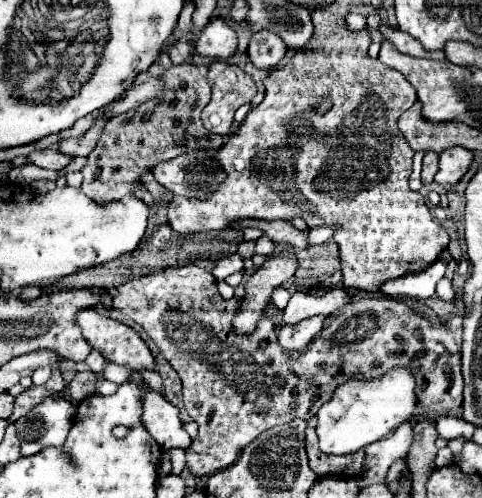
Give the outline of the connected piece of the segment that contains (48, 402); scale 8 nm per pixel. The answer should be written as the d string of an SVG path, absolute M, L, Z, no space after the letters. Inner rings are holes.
M45 397L23 419L15 421L21 455L35 455L45 447L63 447L71 425L71 403L63 397Z

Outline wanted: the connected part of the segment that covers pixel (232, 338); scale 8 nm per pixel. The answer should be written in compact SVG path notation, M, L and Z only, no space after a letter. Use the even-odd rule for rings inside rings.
M197 265L169 267L165 271L123 283L113 293L113 307L125 311L149 333L183 381L185 409L199 425L197 437L187 447L187 467L193 475L211 475L231 467L241 449L257 439L265 429L283 425L297 417L309 421L317 415L321 405L331 399L335 387L351 377L371 379L383 375L391 367L411 367L417 381L419 405L425 407L423 415L439 417L461 407L463 403L461 359L451 331L447 325L433 327L427 319L393 297L367 297L361 301L351 301L345 307L345 313L333 313L329 323L323 325L323 331L319 331L319 335L315 335L299 353L287 353L277 343L277 325L267 311L263 311L251 335L237 333L233 329L233 317L239 313L241 299L233 297L225 301L217 293L215 277Z

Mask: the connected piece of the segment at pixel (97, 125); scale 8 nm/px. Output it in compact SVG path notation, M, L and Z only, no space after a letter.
M109 113L97 117L97 119L93 121L91 129L89 129L85 135L81 135L81 137L71 137L71 139L63 139L63 141L59 143L59 151L65 153L65 155L71 155L71 157L89 155L91 149L95 147L97 139L101 137L101 131L103 131L107 119L109 119Z

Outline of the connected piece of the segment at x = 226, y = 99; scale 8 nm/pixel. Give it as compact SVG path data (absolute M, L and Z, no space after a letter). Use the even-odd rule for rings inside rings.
M215 61L207 71L211 101L201 111L203 125L217 135L229 135L235 111L253 99L257 87L253 79L229 61Z

